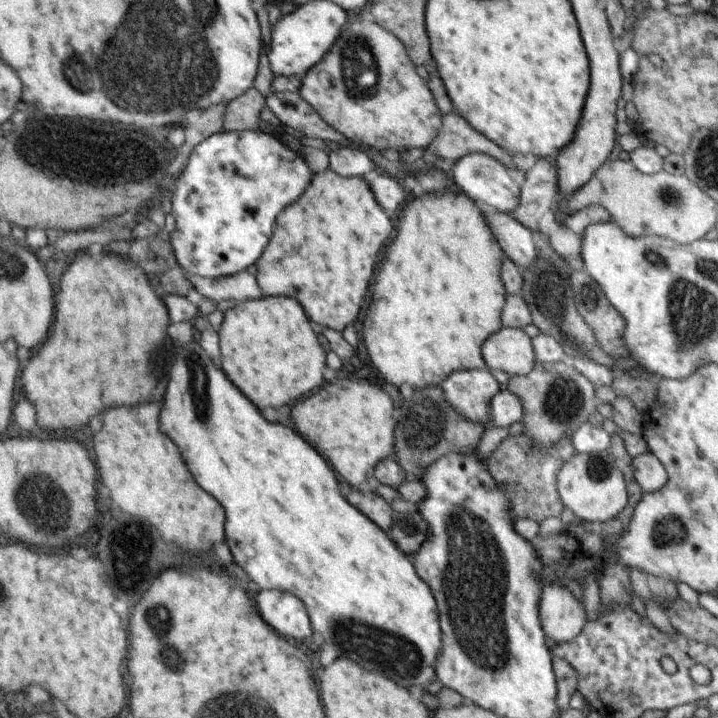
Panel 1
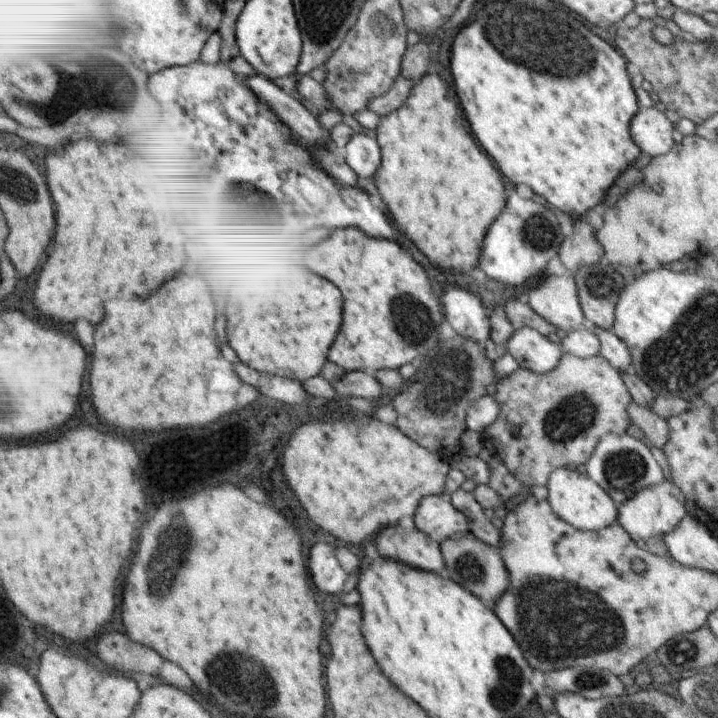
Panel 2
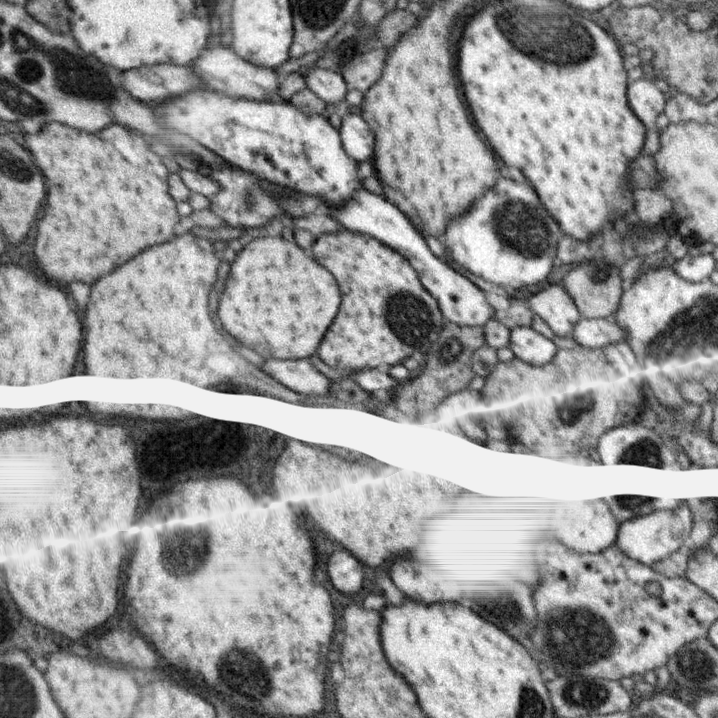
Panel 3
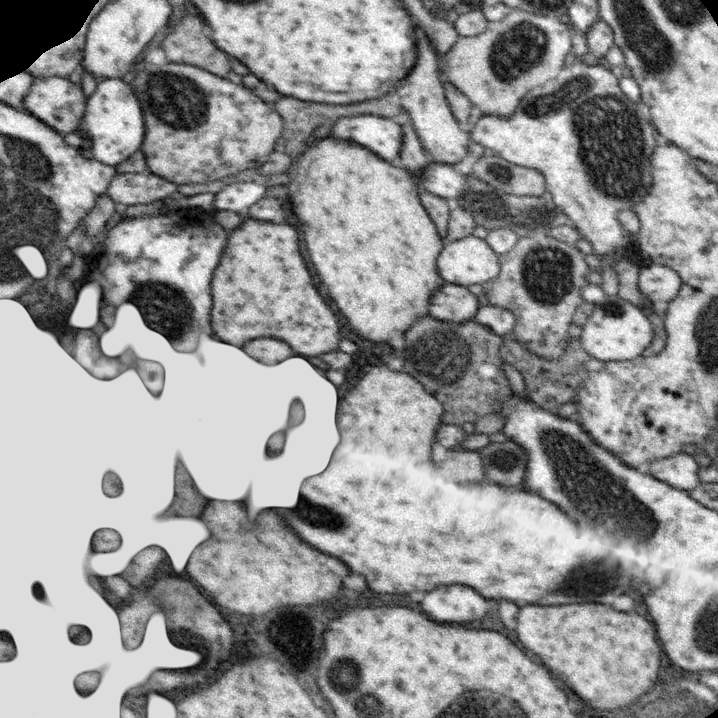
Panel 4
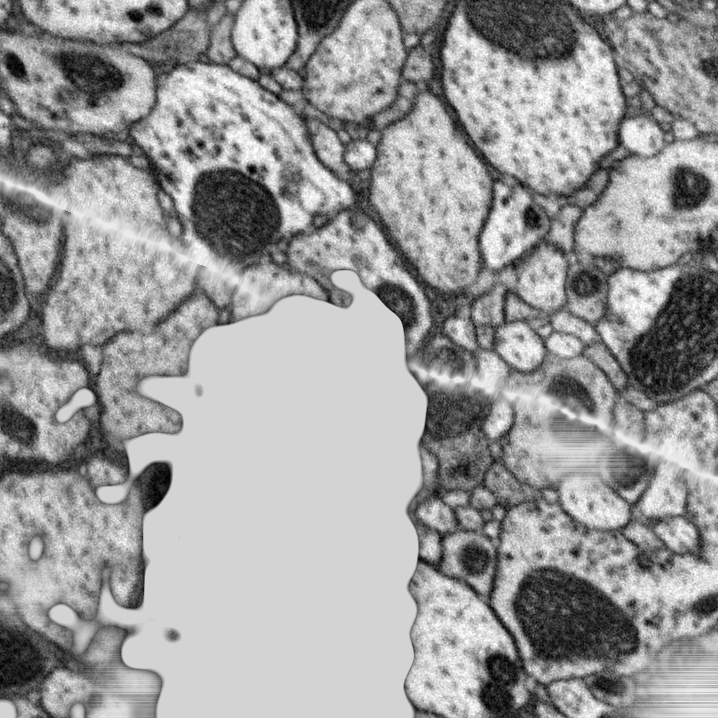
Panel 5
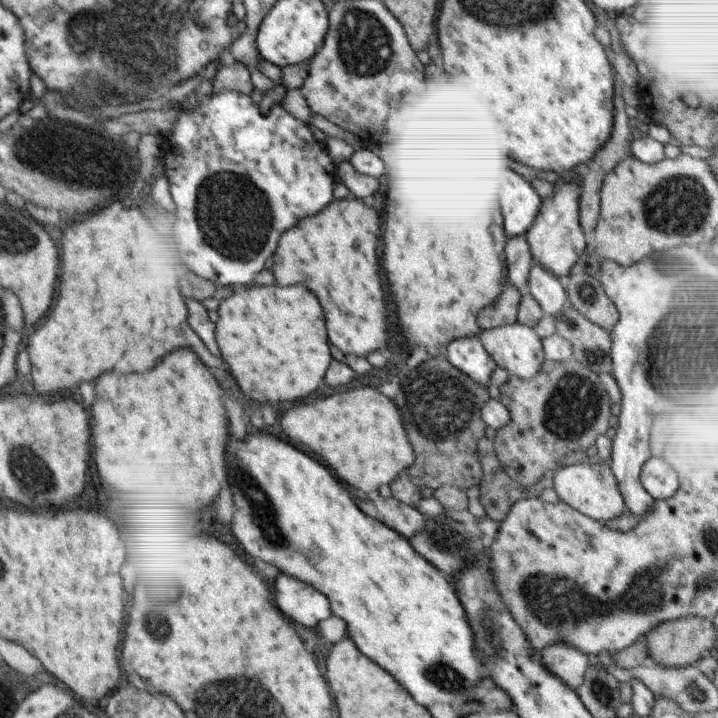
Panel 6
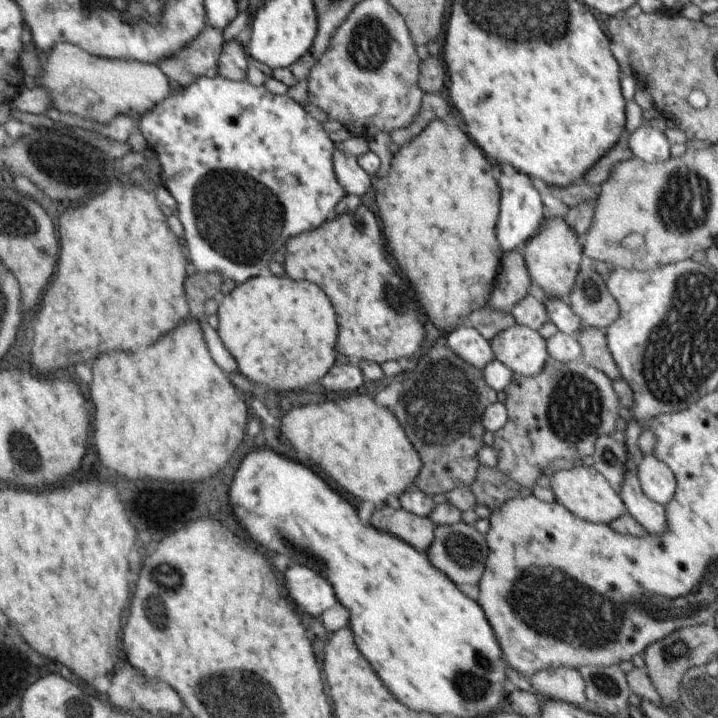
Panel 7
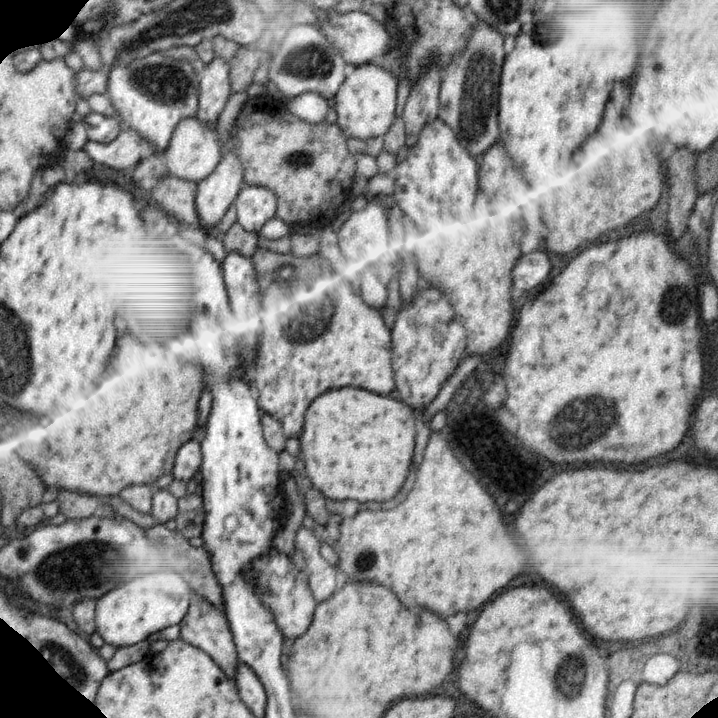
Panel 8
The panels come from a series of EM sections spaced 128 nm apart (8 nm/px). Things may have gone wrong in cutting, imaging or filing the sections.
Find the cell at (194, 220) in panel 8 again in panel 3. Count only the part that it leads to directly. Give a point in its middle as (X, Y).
(596, 288)

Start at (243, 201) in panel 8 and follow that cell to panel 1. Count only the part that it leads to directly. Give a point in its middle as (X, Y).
(511, 350)

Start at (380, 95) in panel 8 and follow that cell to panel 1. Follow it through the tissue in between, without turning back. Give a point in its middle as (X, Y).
(592, 486)

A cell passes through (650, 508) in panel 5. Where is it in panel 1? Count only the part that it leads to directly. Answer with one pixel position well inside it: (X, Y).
(651, 474)

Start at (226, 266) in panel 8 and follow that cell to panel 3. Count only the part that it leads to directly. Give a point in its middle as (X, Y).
(463, 304)

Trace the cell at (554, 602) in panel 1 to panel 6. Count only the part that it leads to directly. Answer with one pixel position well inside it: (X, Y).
(564, 661)

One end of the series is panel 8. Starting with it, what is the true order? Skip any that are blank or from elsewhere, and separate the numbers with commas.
8, 3, 2, 5, 7, 6, 4, 1

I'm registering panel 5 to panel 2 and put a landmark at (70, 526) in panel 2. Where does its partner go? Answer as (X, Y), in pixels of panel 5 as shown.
(78, 530)

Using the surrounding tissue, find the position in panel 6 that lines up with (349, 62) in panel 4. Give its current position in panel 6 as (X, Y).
(526, 117)

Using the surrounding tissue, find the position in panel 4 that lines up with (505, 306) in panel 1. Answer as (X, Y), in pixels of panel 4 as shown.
(440, 229)

